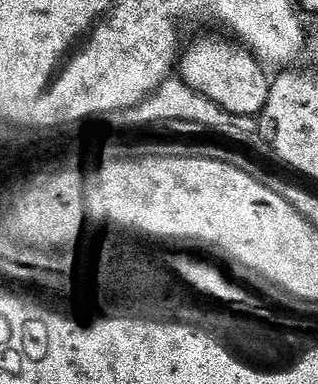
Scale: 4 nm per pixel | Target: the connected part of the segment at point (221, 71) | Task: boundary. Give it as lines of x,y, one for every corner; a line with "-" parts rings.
202,38
191,46
189,43
180,58
180,78
192,89
216,101
220,107
239,119
246,118
249,114
258,116
268,100
271,75
266,75
267,67
245,46
234,40
229,41

